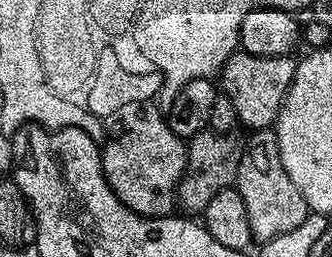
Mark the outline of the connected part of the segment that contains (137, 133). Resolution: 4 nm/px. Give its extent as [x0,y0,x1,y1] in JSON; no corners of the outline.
[102,101,188,219]

